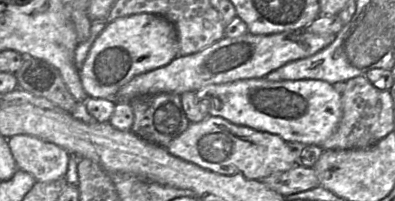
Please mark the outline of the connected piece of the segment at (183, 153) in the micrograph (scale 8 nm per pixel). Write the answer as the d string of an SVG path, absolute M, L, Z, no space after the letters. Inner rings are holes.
M208 116L203 121L190 123L188 128L166 148L173 156L222 175L242 175L250 180L263 180L270 175L288 171L296 166L294 156L280 136L233 124L221 117Z

